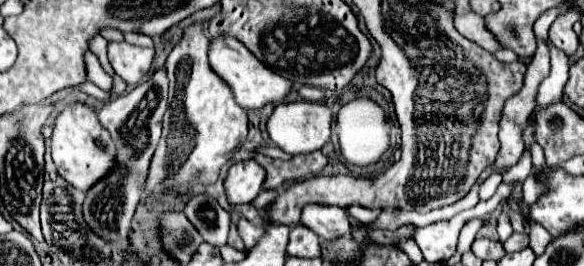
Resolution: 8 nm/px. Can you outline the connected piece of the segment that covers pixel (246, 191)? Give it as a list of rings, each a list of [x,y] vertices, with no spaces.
[[[255,159],[237,161],[229,169],[229,175],[225,179],[225,191],[229,195],[229,201],[233,205],[251,203],[263,189],[263,181],[265,169]]]

